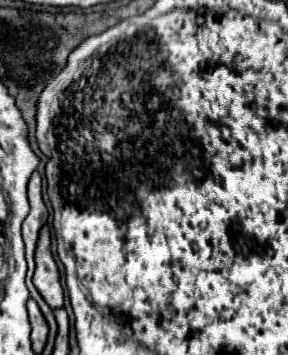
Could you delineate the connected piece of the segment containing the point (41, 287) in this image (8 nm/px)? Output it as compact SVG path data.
M49 227L41 229L39 235L39 243L37 243L37 251L35 251L35 275L33 275L33 283L37 287L37 291L43 295L43 299L49 303L51 309L59 309L65 303L65 293L61 287L61 275L59 275L59 267L53 259L51 253L51 233Z

